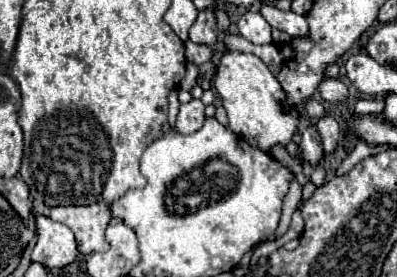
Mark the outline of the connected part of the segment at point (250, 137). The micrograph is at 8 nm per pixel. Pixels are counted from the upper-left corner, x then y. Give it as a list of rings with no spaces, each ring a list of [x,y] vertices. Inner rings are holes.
[[[238,51],[224,53],[214,77],[214,87],[228,113],[228,127],[248,145],[268,153],[272,147],[286,147],[292,141],[298,129],[298,115],[288,111],[286,91],[260,57]]]

